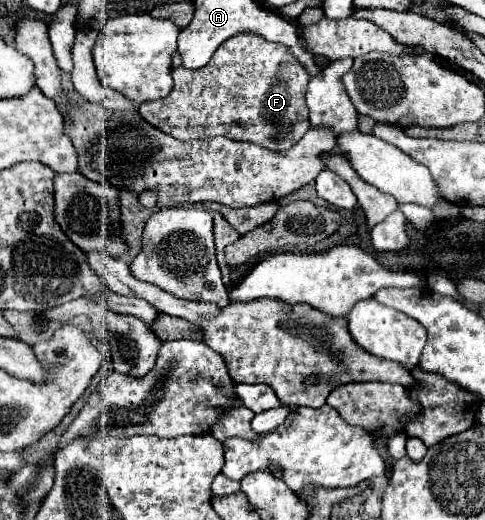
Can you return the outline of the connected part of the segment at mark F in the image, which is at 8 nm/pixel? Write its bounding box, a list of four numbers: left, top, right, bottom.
[139,34,309,150]

